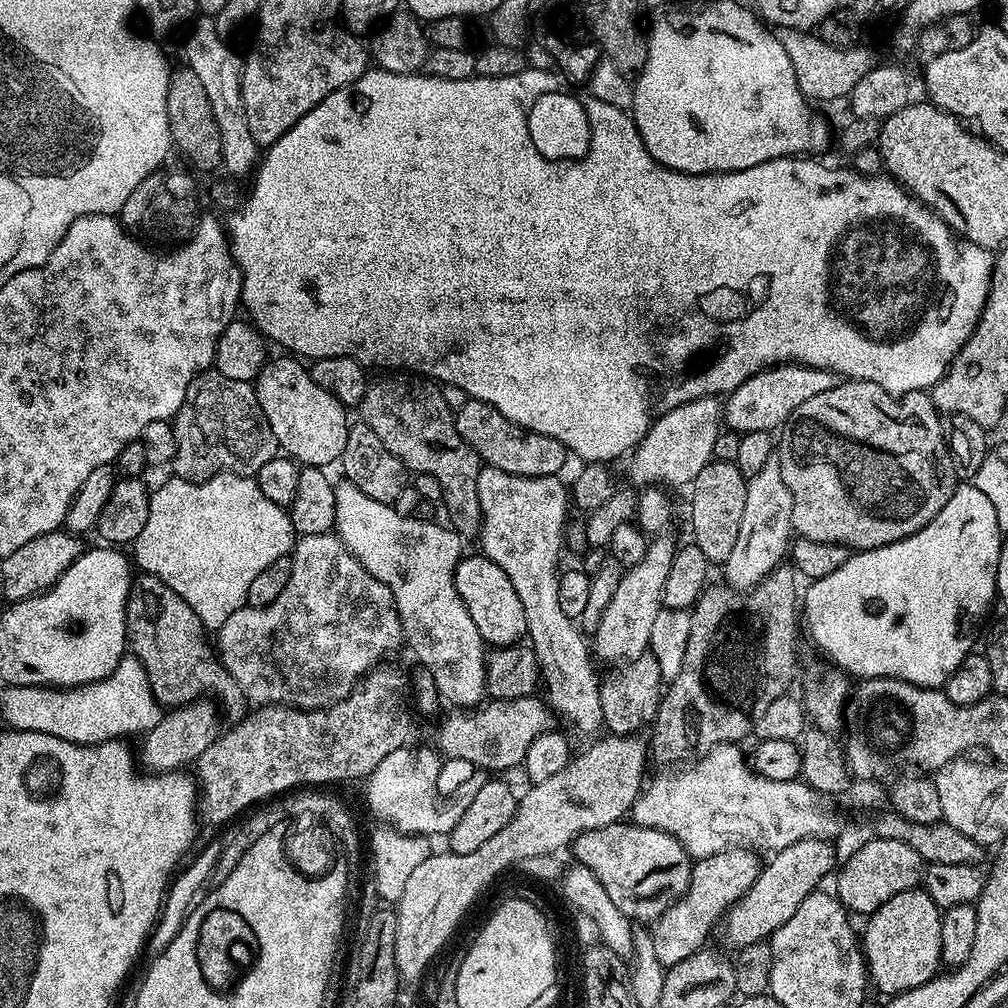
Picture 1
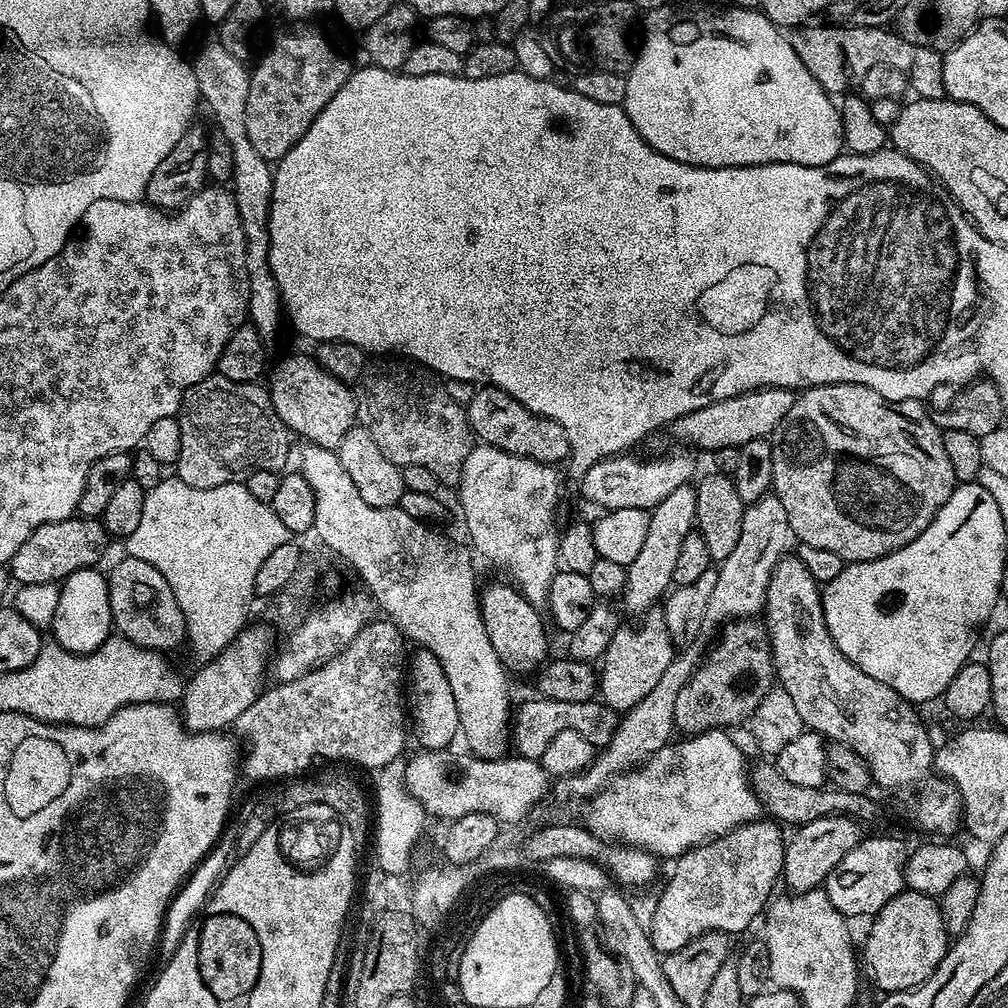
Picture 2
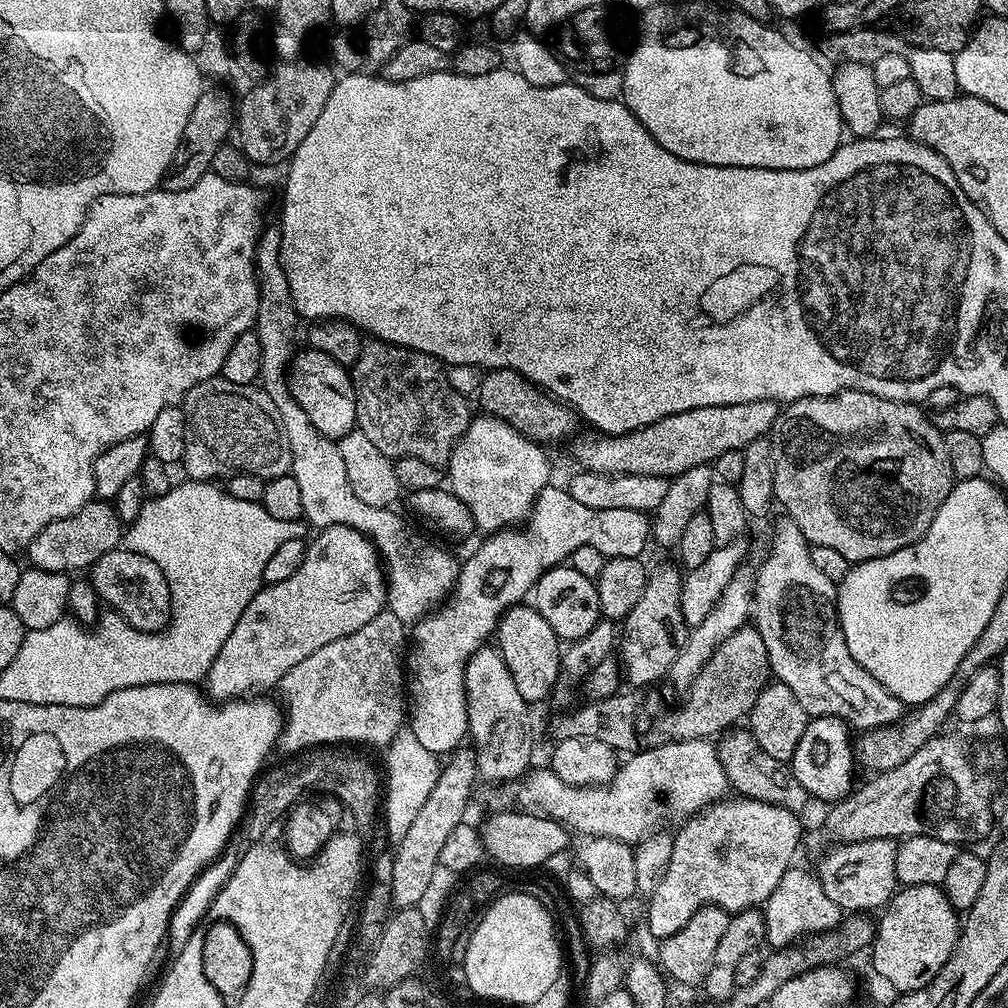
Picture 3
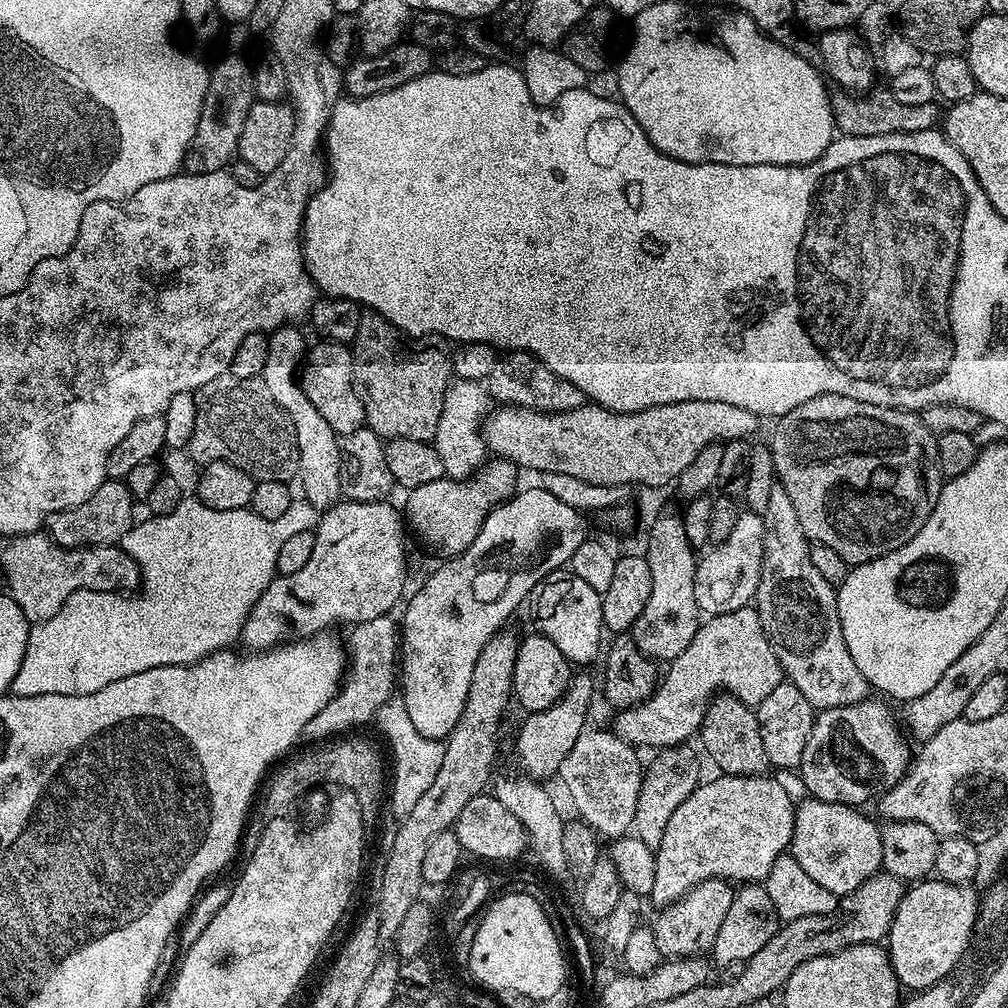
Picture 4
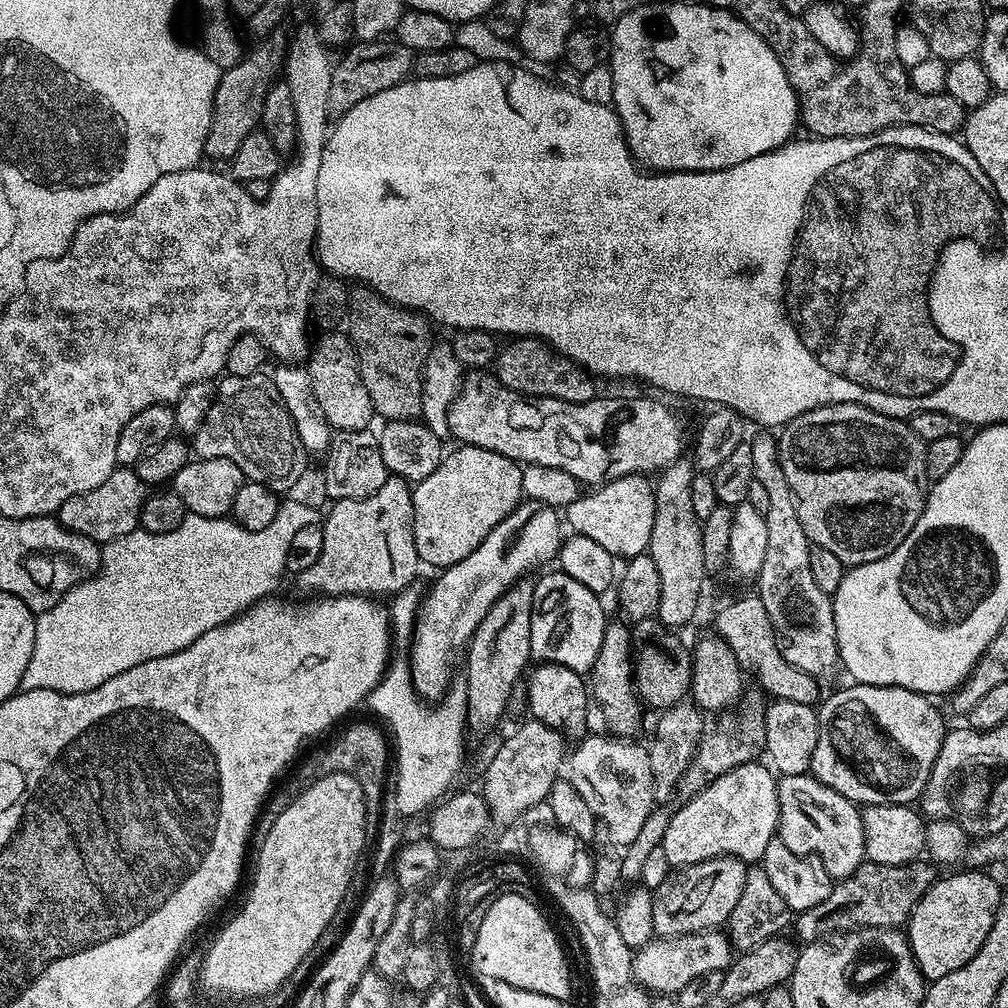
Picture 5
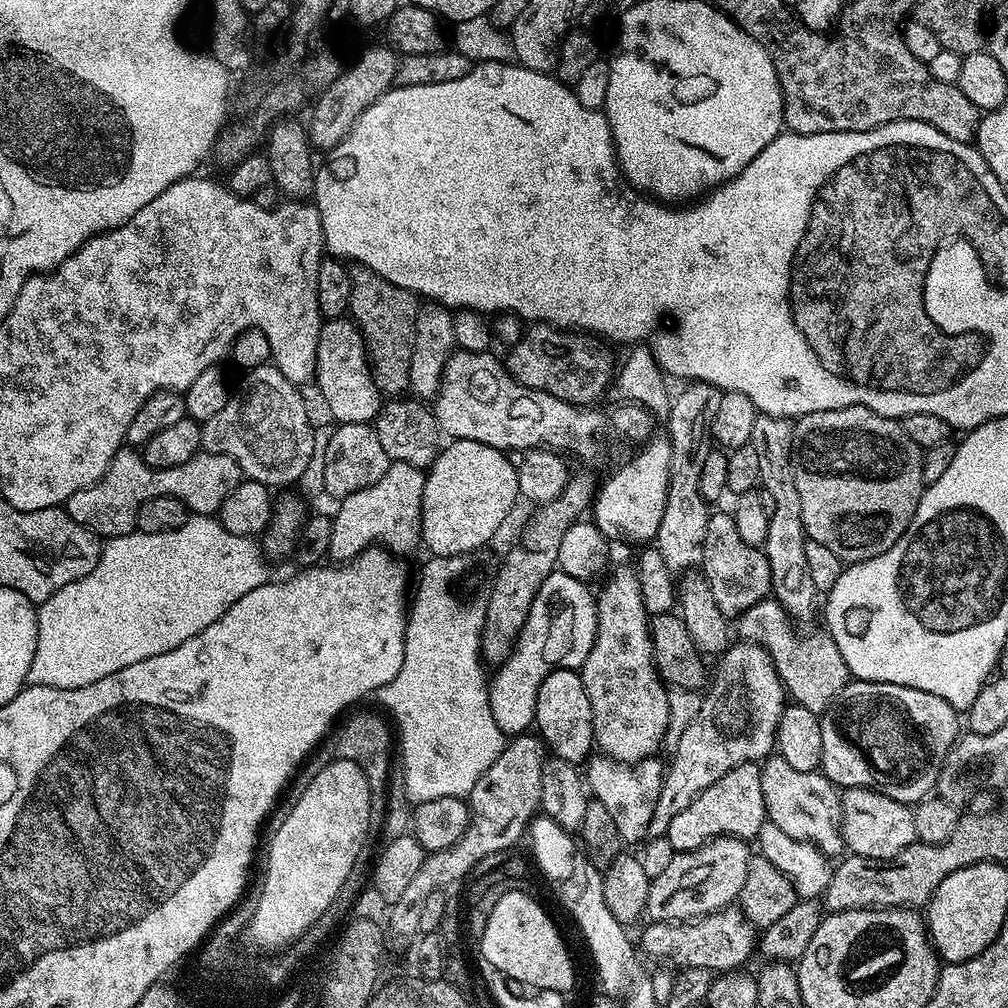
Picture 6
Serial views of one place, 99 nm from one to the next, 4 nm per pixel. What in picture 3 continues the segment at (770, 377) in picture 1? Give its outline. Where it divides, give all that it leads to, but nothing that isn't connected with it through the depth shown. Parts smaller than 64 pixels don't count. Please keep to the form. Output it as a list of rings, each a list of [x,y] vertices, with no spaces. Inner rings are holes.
[[[774,400],[691,408],[621,436],[588,434],[592,436],[582,437],[573,446],[572,456],[581,469],[590,472],[671,478],[699,464],[711,465],[722,454],[741,451],[755,439],[767,437],[781,411]]]

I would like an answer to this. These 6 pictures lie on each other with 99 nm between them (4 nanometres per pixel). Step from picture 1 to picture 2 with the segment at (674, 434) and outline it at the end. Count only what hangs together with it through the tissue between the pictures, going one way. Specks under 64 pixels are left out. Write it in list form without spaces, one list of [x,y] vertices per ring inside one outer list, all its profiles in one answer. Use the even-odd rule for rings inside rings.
[[[630,454],[605,457],[579,479],[580,490],[590,502],[600,506],[603,511],[614,509],[646,509],[649,512],[659,502],[676,490],[678,486],[689,483],[693,478],[693,460],[682,454],[670,454],[656,460],[638,460]]]

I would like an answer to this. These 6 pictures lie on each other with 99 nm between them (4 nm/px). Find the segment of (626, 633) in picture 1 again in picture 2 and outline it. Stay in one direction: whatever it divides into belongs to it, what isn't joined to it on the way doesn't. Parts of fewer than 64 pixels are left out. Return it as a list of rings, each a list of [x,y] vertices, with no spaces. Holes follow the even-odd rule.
[[[691,483],[678,486],[651,510],[646,539],[642,541],[642,550],[638,550],[634,560],[627,565],[627,582],[622,593],[622,601],[634,615],[641,615],[657,605],[669,591],[682,541],[696,528],[697,510],[698,494]]]

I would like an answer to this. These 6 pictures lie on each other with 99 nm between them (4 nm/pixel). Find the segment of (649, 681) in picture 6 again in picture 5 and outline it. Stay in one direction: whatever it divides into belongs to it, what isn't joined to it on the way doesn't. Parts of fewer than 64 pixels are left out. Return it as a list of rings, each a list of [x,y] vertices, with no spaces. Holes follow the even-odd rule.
[[[614,622],[606,624],[601,649],[598,650],[598,656],[590,671],[590,692],[594,697],[595,703],[596,700],[600,703],[600,712],[604,715],[605,722],[608,723],[607,731],[614,736],[632,738],[637,735],[635,732],[640,728],[642,701],[636,694],[634,683],[634,641],[629,625],[627,623],[624,624],[614,624]]]

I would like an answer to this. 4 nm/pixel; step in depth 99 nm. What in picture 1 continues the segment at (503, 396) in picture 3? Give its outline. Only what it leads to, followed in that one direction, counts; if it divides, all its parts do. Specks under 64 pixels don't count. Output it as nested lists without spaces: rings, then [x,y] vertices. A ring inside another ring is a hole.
[[[468,399],[466,406],[462,406],[462,410],[454,415],[458,434],[462,434],[464,441],[489,468],[506,470],[506,474],[519,476],[560,476],[564,463],[570,460],[570,453],[562,442],[510,422],[510,418],[498,414],[494,406],[481,400]]]

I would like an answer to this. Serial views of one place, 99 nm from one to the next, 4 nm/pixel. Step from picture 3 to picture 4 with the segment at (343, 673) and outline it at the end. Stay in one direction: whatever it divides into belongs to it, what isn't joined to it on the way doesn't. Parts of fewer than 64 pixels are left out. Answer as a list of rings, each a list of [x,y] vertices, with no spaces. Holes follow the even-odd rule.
[[[391,615],[370,618],[351,631],[352,648],[350,644],[350,667],[347,669],[346,679],[341,683],[335,698],[304,727],[305,737],[313,736],[316,742],[320,742],[323,741],[320,740],[323,736],[336,736],[339,732],[360,728],[371,720],[373,723],[385,699],[384,691],[387,690],[391,680],[393,683],[398,672],[398,649],[401,637],[398,635],[397,621],[395,624],[392,619]]]

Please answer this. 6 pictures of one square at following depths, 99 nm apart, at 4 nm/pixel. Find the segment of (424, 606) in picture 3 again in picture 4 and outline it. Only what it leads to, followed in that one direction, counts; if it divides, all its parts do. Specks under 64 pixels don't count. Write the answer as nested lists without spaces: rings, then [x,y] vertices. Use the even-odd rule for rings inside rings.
[[[285,322],[279,328],[272,329],[268,336],[268,353],[264,367],[263,381],[266,390],[278,402],[278,406],[288,416],[296,435],[296,460],[300,463],[298,484],[304,487],[303,499],[313,504],[317,510],[327,510],[341,499],[340,491],[340,442],[338,433],[332,429],[330,422],[318,414],[314,402],[306,398],[300,389],[298,369],[306,355],[304,336],[291,322]]]

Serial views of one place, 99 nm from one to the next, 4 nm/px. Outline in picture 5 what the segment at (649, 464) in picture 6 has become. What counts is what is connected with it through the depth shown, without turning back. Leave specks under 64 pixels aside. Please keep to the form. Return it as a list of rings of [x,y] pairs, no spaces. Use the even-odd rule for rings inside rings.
[[[644,474],[623,476],[589,492],[592,492],[589,496],[581,495],[566,508],[567,527],[569,524],[573,533],[594,539],[615,558],[645,555],[654,528],[656,494],[653,481]]]

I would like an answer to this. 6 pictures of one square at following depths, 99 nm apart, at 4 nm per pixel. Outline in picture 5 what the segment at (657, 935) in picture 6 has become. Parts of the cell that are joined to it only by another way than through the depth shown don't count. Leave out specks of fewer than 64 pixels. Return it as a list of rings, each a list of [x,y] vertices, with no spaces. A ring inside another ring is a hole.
[[[723,931],[695,932],[685,936],[653,938],[649,944],[635,949],[632,978],[652,994],[675,994],[695,980],[703,980],[711,972],[724,972],[734,959],[734,945]]]

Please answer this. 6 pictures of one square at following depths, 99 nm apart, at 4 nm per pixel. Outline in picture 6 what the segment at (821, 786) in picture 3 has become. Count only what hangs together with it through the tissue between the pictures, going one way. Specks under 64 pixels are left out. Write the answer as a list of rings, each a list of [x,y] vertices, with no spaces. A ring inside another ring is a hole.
[[[853,679],[820,716],[822,775],[840,790],[872,788],[915,805],[935,789],[940,768],[961,735],[962,720],[956,716],[957,709],[926,690]]]

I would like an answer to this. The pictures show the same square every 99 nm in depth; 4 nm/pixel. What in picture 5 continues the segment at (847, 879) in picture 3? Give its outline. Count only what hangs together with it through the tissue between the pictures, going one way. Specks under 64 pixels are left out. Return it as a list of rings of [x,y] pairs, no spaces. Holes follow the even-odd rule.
[[[811,774],[780,776],[776,781],[776,789],[778,790],[778,806],[780,807],[778,839],[786,842],[786,846],[790,846],[790,850],[794,850],[794,854],[815,858],[836,882],[845,880],[850,874],[854,874],[854,870],[858,870],[860,864],[865,863],[864,817],[857,805],[842,798],[842,794],[830,790],[830,786],[818,782]]]

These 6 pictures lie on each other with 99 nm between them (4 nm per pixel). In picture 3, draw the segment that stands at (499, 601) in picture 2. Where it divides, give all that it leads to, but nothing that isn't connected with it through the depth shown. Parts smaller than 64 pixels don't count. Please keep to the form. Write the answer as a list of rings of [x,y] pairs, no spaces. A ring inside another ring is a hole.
[[[524,602],[513,604],[496,625],[494,644],[510,670],[510,678],[514,678],[514,686],[518,686],[518,694],[522,694],[524,700],[535,702],[553,695],[560,676],[562,640],[536,607]]]

